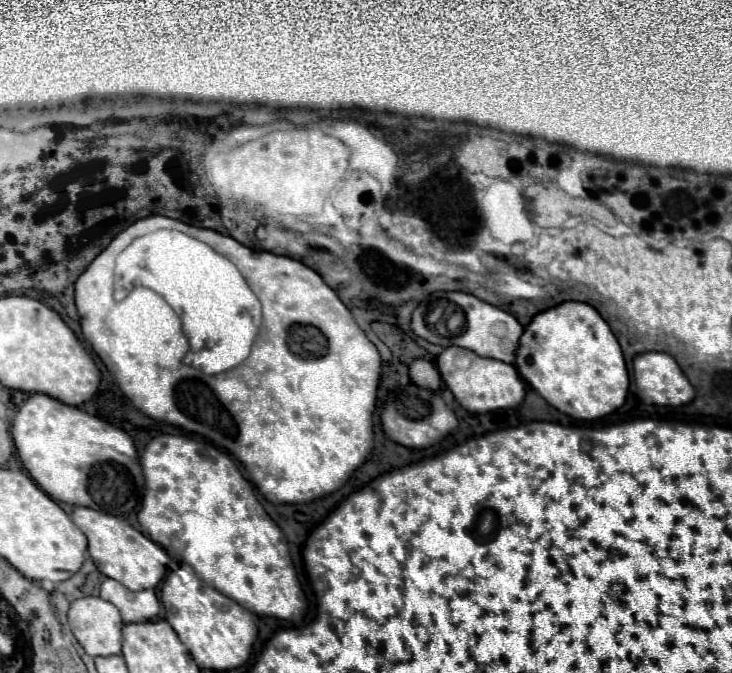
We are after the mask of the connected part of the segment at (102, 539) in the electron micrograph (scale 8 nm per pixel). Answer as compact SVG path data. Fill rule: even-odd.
M75 508L71 518L89 538L89 554L91 554L95 566L105 576L121 582L129 590L155 588L163 580L163 576L167 572L169 556L159 548L159 544L155 544L153 540L143 536L127 520L113 516L113 514L97 512L91 508Z

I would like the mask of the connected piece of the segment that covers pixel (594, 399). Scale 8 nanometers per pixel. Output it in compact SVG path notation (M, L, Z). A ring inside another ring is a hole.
M563 302L535 314L521 336L515 366L553 408L577 420L597 420L615 412L629 390L621 346L609 324L585 302Z

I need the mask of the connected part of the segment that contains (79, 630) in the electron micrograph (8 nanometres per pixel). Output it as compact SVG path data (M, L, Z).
M99 596L71 602L69 628L89 656L121 654L123 620L119 610Z

